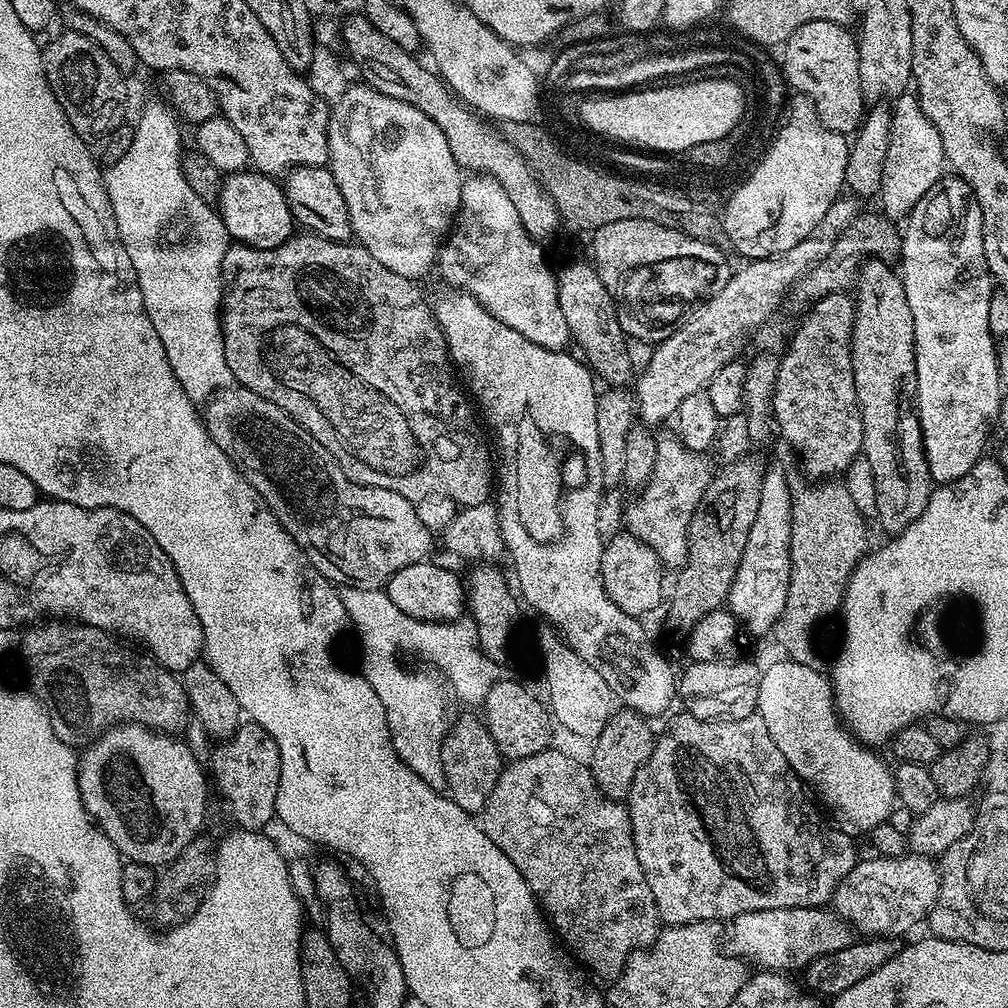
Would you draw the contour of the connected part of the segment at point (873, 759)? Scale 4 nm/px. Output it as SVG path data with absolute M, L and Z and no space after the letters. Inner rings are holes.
M781 662L761 671L758 686L758 702L756 712L766 722L766 730L770 738L774 738L774 746L782 750L786 762L793 772L804 781L805 785L820 791L819 799L832 807L835 823L843 828L849 836L859 837L859 832L868 834L879 823L887 821L892 815L892 804L897 803L896 778L891 767L887 768L871 747L865 746L848 731L845 723L836 711L834 689L829 677L819 672L819 667L798 665L796 662Z

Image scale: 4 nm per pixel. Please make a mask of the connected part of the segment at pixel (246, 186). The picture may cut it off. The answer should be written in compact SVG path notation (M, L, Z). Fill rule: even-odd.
M245 170L225 175L220 182L218 211L229 237L237 244L249 244L251 248L273 248L282 246L282 242L286 242L294 235L292 211L283 187L273 177L266 176L263 172Z

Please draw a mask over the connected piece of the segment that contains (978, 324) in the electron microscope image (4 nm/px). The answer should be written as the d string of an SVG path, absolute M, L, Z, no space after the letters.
M948 174L940 179L936 185L912 208L906 223L902 228L900 241L900 258L898 261L900 281L906 290L906 302L910 302L910 314L914 314L914 350L916 351L916 417L922 430L924 439L924 453L926 462L930 466L930 474L937 485L949 484L962 478L985 455L984 447L988 444L988 435L992 427L997 427L999 418L999 402L1002 395L1000 383L1000 362L998 359L998 344L991 334L989 325L989 307L994 293L994 277L988 270L984 243L982 242L982 210L974 198L972 188L955 174Z

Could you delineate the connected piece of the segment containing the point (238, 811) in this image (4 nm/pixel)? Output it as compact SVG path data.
M251 722L241 723L235 734L211 749L210 776L214 781L214 788L220 791L222 799L228 803L232 816L237 820L239 827L244 830L264 830L268 823L273 823L276 815L276 799L278 798L278 782L280 781L280 755L278 746L262 726Z

